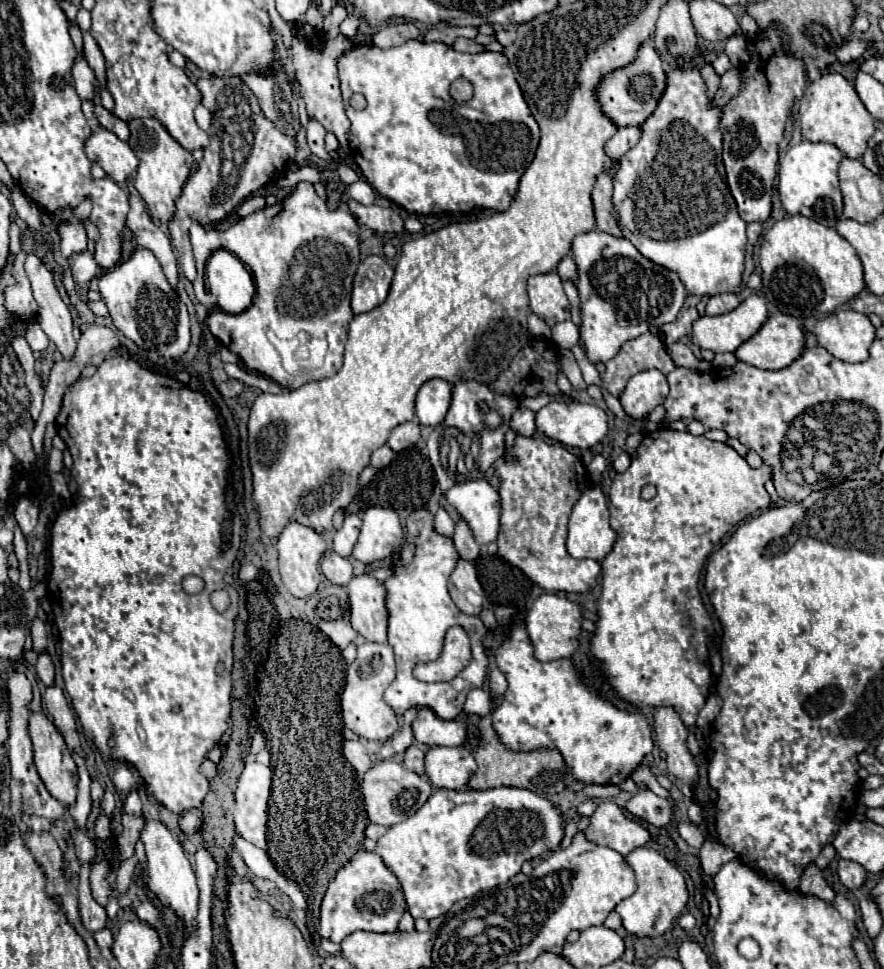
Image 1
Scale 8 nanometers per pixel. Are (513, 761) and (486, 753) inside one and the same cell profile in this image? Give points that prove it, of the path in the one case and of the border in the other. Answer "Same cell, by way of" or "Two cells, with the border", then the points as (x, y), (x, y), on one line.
Same cell, by way of (499, 753)

